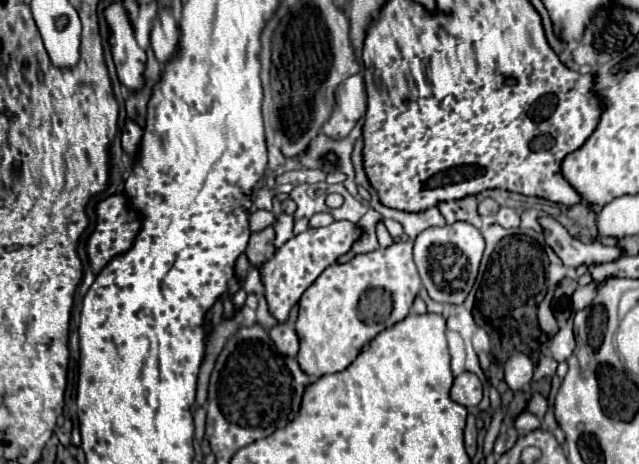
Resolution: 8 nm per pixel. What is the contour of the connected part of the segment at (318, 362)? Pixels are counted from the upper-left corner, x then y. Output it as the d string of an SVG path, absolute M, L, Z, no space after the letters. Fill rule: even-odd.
M396 241L386 249L380 247L376 251L352 257L348 263L334 263L326 267L320 273L320 277L300 297L300 313L296 319L300 351L296 359L302 371L306 371L312 377L344 371L358 357L364 345L368 345L380 331L396 325L410 313L410 307L420 291L420 285L420 275L412 259L412 241Z

